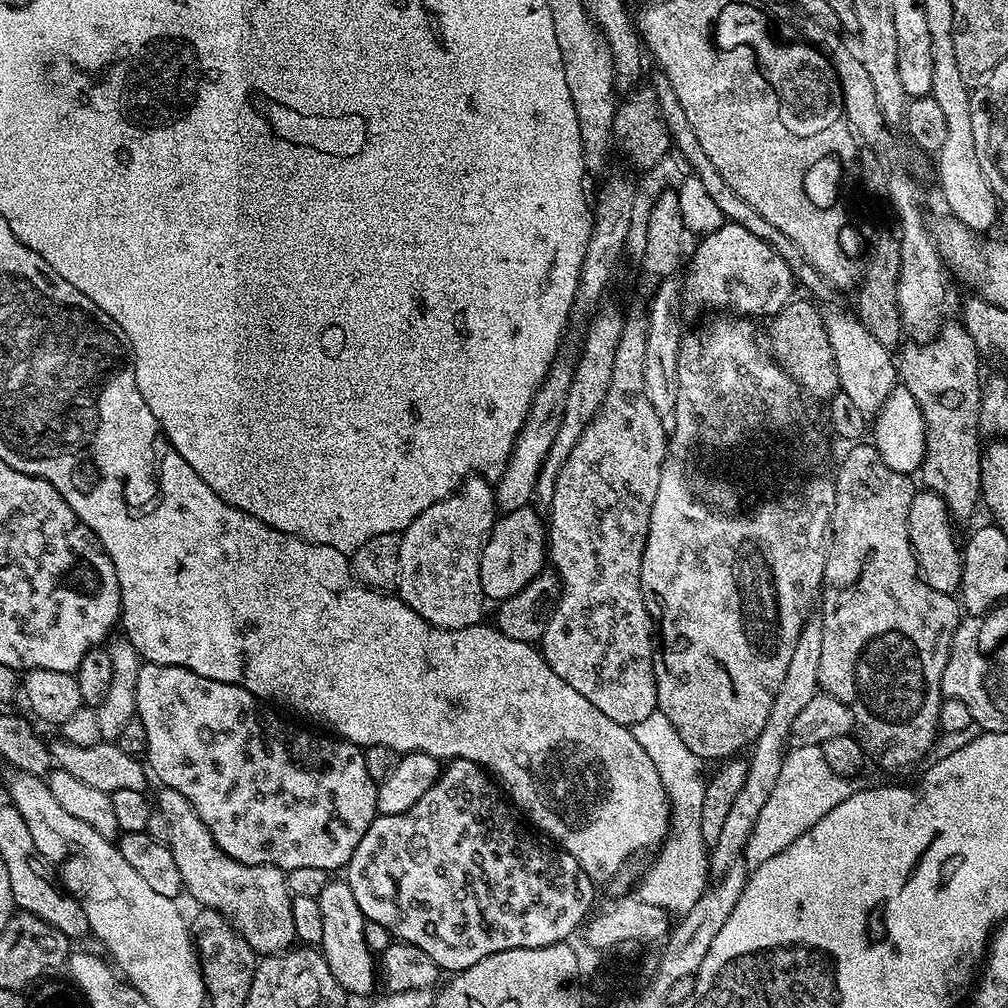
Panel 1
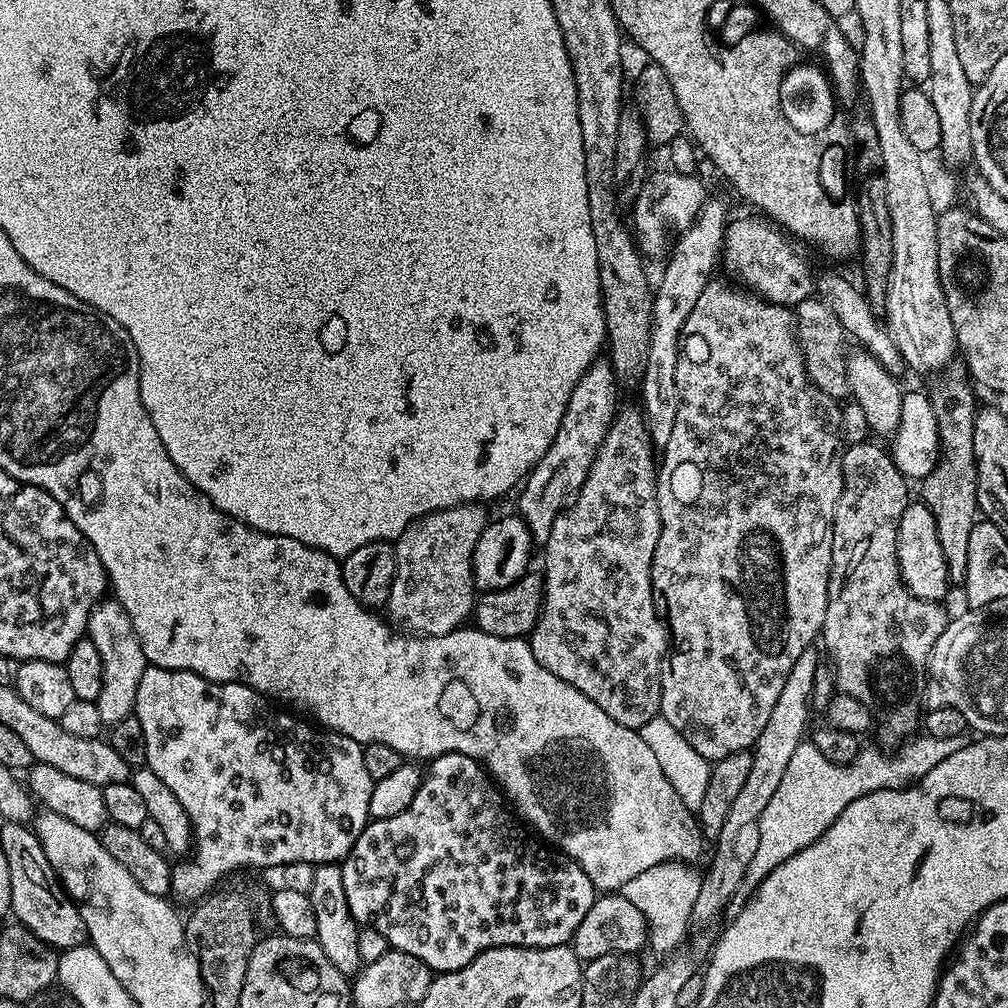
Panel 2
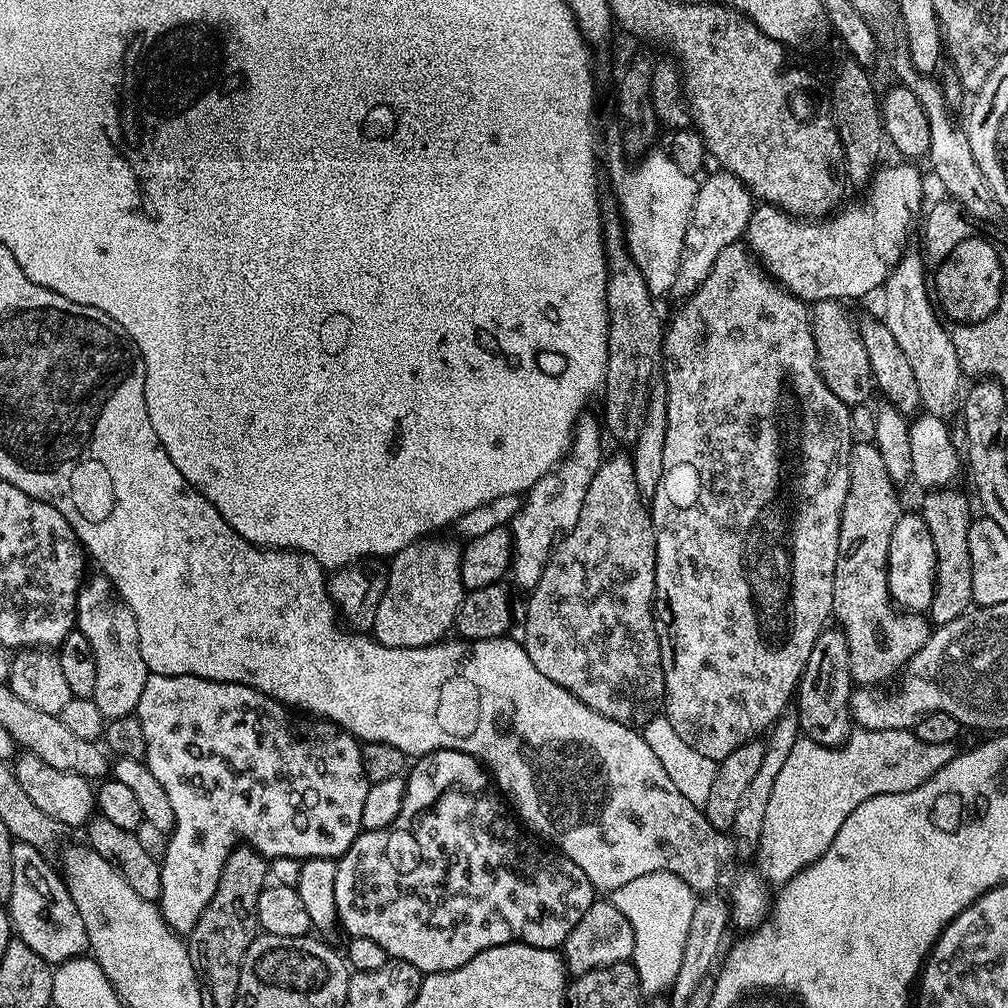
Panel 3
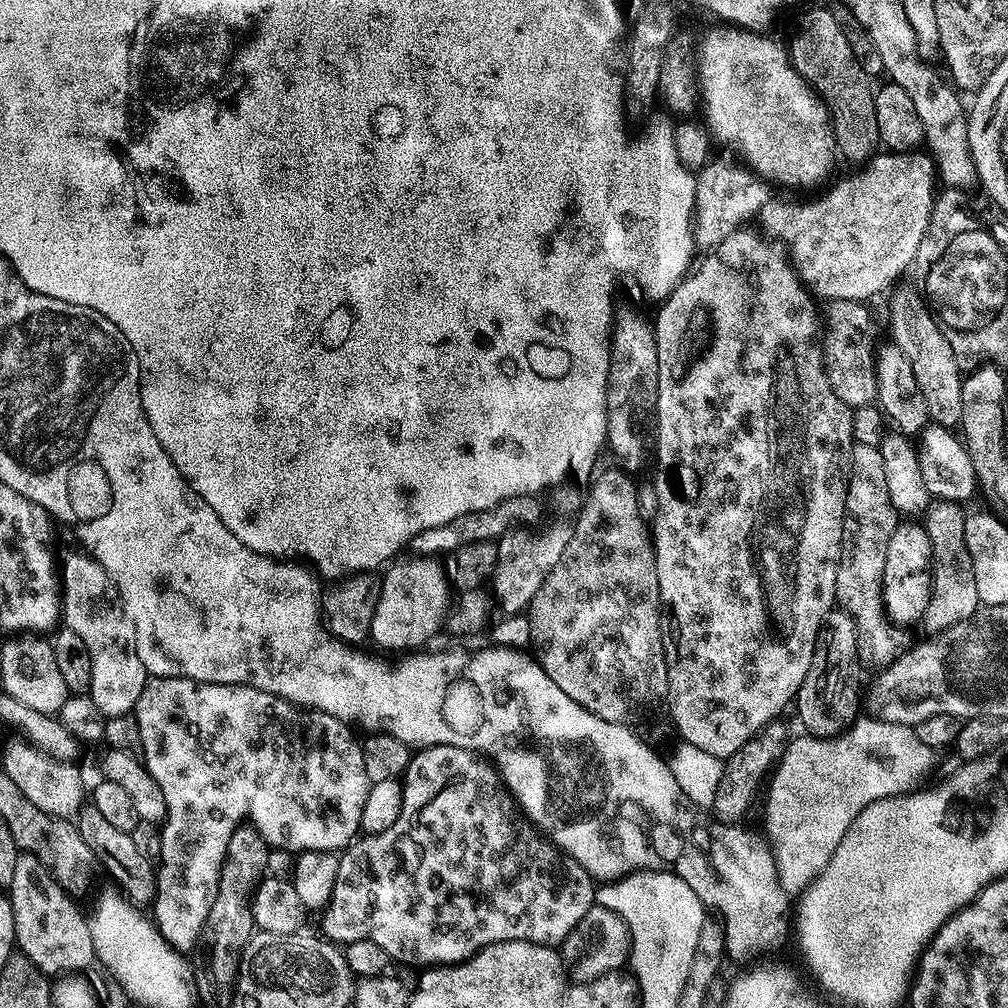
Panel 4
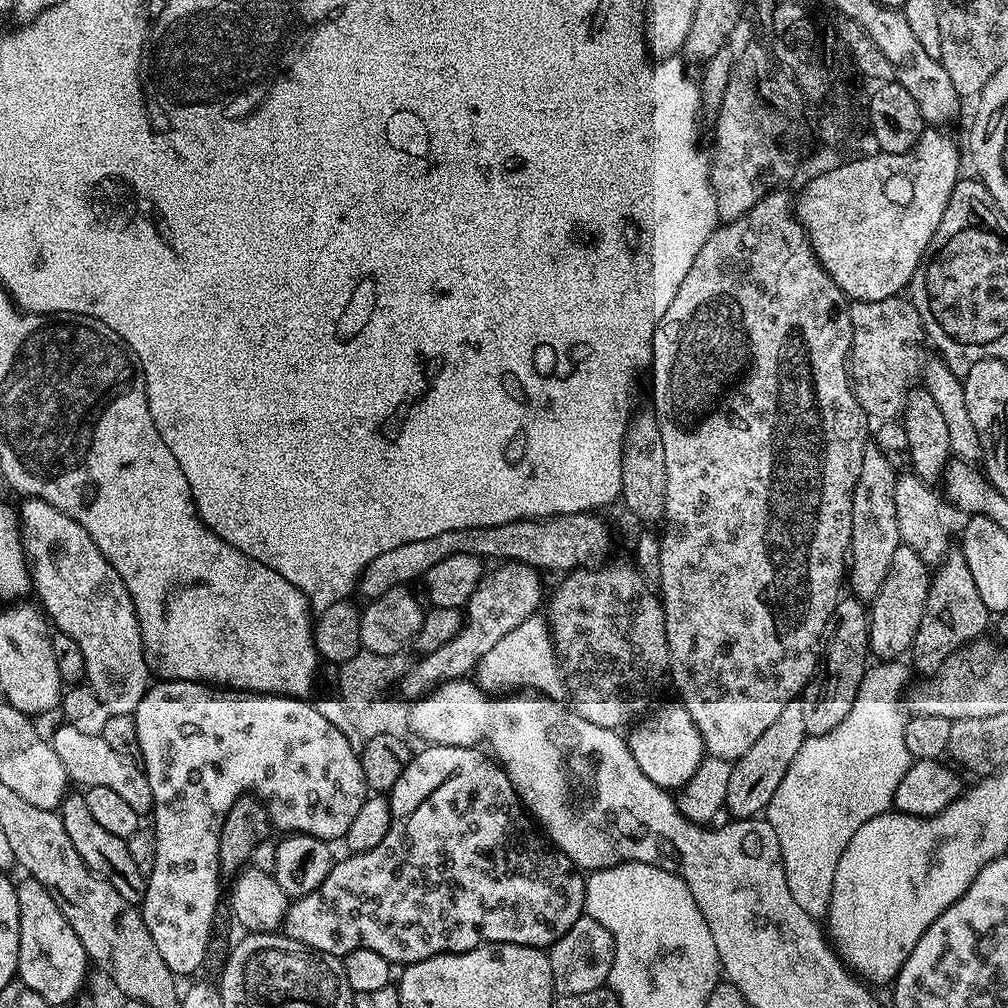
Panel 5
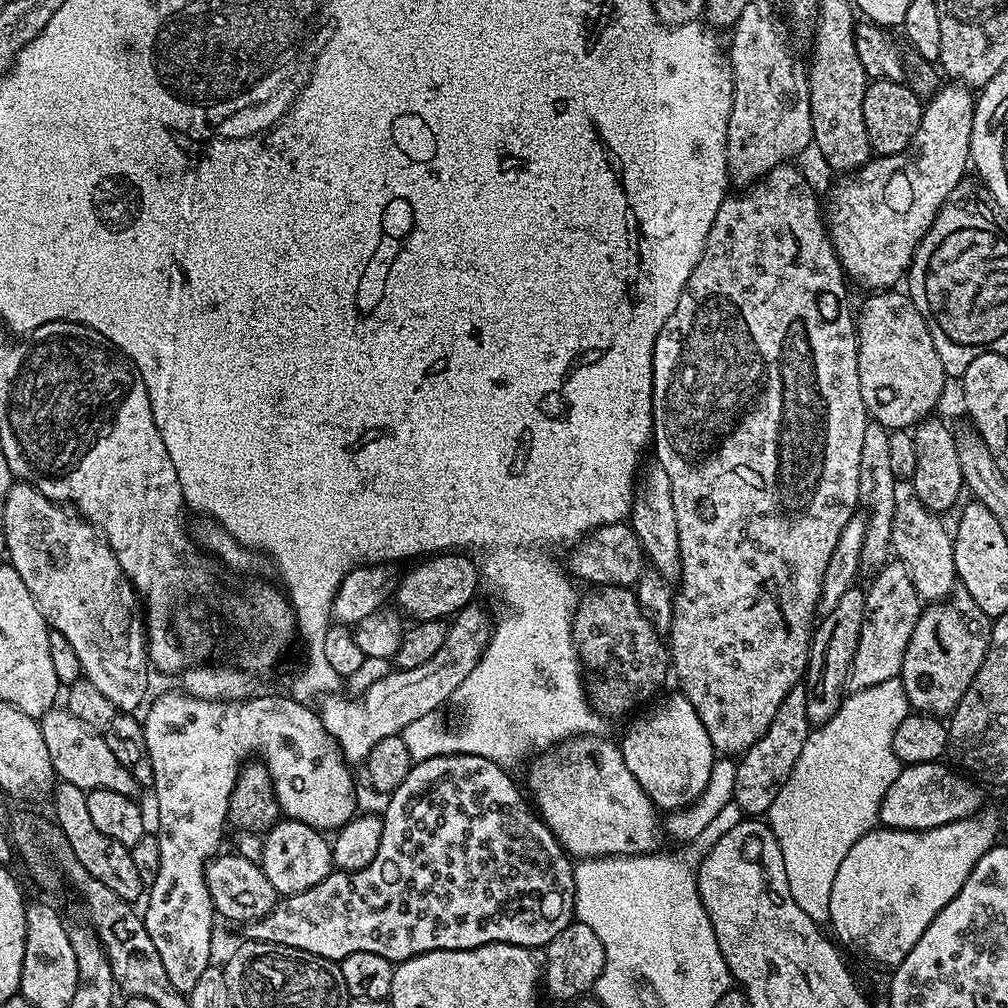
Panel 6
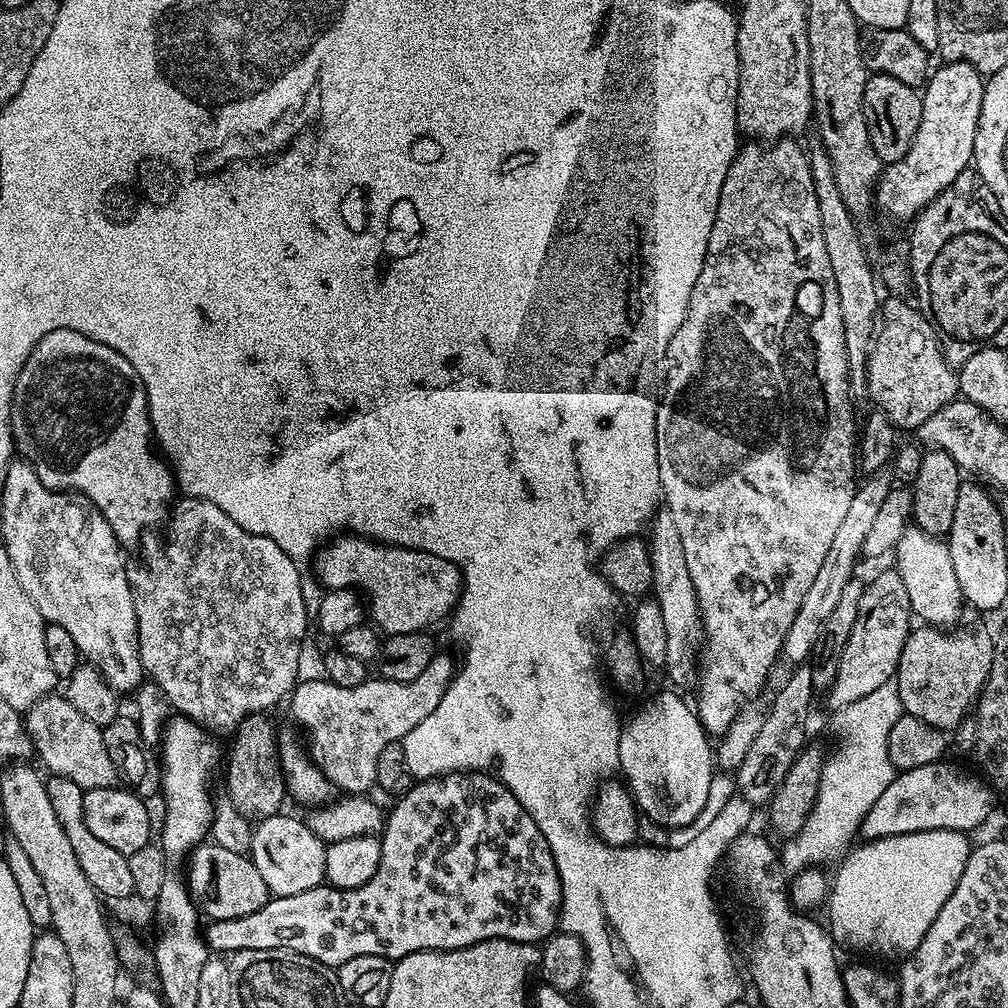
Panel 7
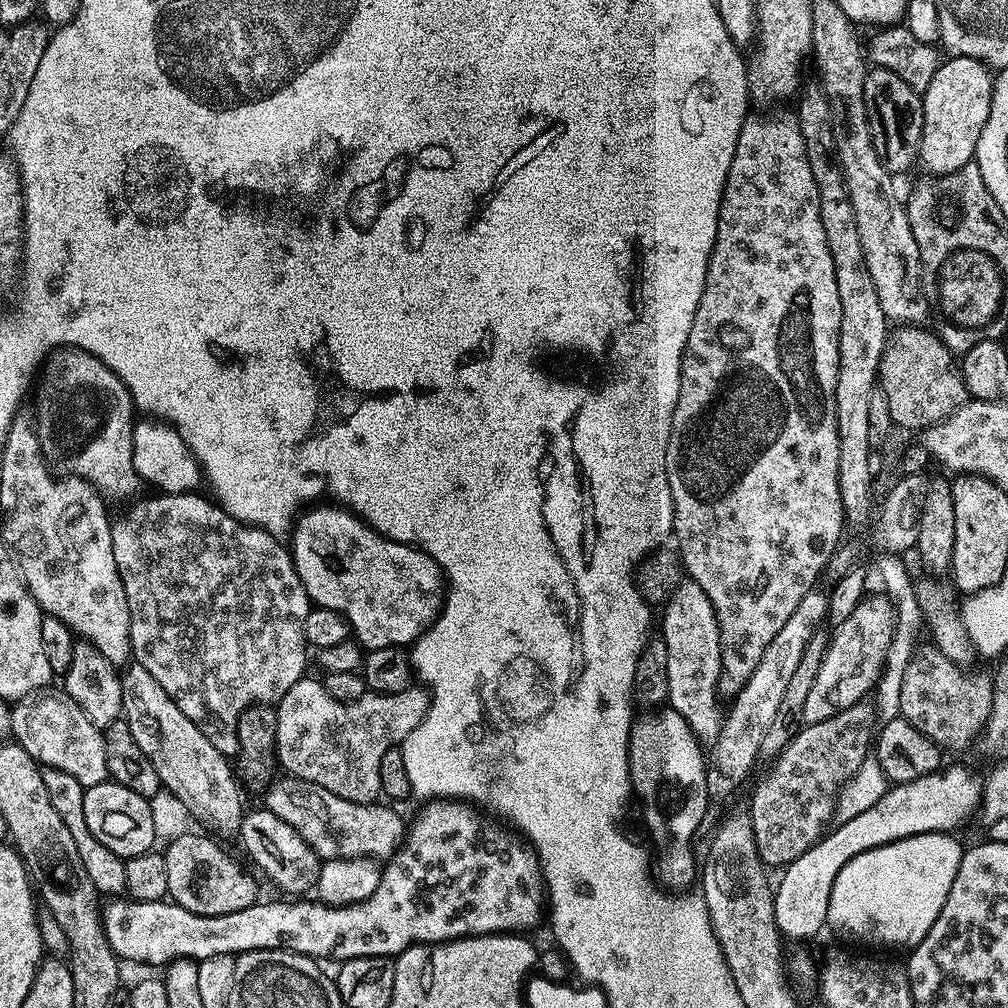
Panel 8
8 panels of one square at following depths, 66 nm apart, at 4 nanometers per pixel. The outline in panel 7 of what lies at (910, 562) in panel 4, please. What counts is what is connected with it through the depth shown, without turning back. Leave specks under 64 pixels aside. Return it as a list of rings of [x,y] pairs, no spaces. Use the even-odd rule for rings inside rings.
[[[894,570],[880,572],[864,585],[864,593],[858,602],[858,618],[854,618],[854,630],[840,651],[838,674],[832,687],[826,693],[829,709],[845,708],[858,698],[866,698],[878,686],[889,683],[895,677],[896,667],[902,654],[914,617],[910,597],[906,595],[906,585]]]

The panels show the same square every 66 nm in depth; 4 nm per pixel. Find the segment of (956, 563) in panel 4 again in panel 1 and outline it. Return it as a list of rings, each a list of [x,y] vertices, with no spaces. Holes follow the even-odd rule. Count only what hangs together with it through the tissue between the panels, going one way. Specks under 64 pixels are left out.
[[[945,323],[935,337],[927,342],[908,342],[903,345],[904,353],[898,356],[898,380],[903,388],[914,394],[914,402],[922,410],[924,426],[928,433],[924,447],[924,461],[918,469],[918,480],[927,491],[938,494],[948,508],[953,521],[968,520],[976,512],[976,504],[981,503],[980,483],[982,482],[982,433],[980,431],[980,376],[981,353],[976,340],[964,329],[963,323]]]

